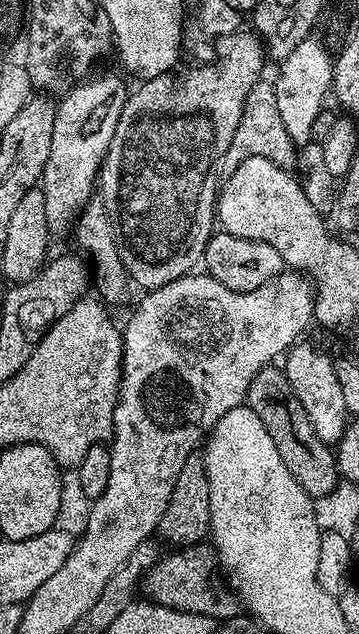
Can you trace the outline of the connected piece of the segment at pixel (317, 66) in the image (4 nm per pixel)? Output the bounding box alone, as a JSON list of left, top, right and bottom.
[273,36,334,148]

